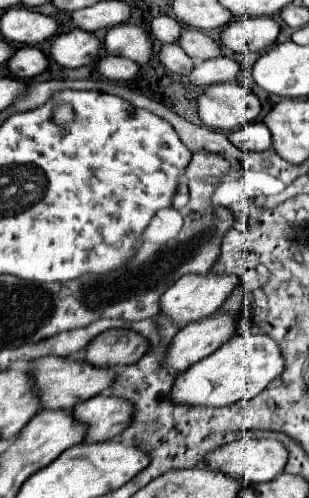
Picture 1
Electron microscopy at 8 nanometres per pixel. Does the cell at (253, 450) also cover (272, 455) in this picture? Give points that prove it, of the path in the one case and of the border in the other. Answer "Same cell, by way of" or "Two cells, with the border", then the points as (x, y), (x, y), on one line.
Same cell, by way of (259, 463)

